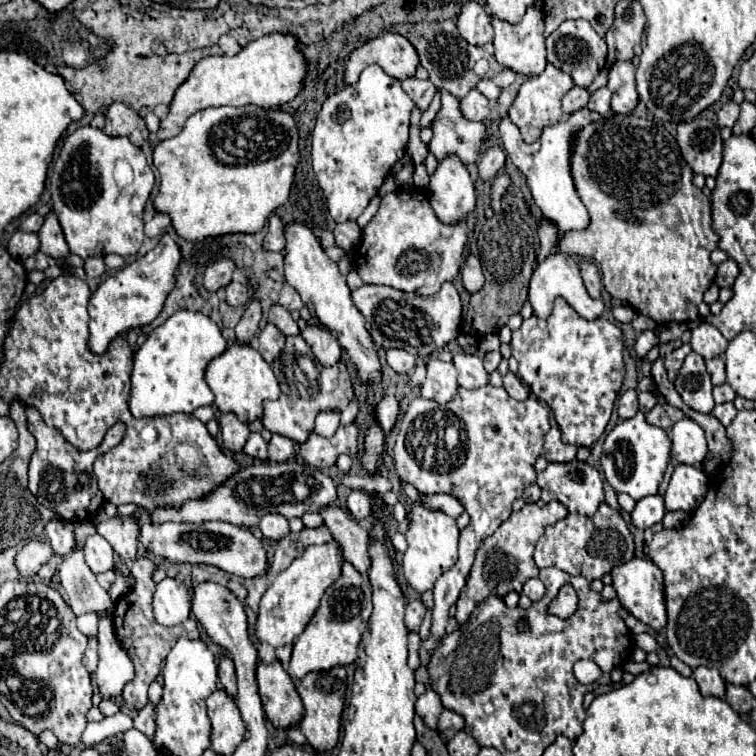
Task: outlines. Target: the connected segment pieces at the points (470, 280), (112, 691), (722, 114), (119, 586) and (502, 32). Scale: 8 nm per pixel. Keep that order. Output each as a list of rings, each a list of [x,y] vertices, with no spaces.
[[[467,254],[467,256],[465,256],[465,262],[463,262],[463,266],[461,266],[461,278],[463,278],[465,288],[467,288],[471,294],[477,292],[477,290],[483,286],[485,278],[483,278],[481,262],[479,262],[477,256],[473,256],[473,254]]]
[[[111,618],[99,620],[99,666],[95,672],[97,688],[103,698],[115,698],[133,680],[133,664],[115,638]]]
[[[725,102],[721,106],[721,110],[717,112],[717,122],[719,122],[719,128],[731,128],[735,124],[735,120],[739,118],[739,104],[735,102]]]
[[[115,570],[115,572],[117,572],[117,580],[115,580],[115,584],[111,586],[111,590],[109,590],[109,596],[111,596],[113,602],[127,592],[127,576],[125,576],[121,570]]]
[[[531,6],[527,8],[523,20],[519,24],[509,24],[509,22],[503,22],[499,18],[491,18],[491,24],[493,24],[493,30],[495,30],[495,40],[493,40],[493,46],[495,46],[495,58],[501,66],[505,68],[511,68],[513,72],[517,74],[523,74],[523,76],[537,76],[543,72],[547,60],[545,60],[545,36],[543,36],[543,14]]]

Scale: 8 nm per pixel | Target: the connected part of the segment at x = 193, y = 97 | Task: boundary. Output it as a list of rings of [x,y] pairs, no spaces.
[[[271,34],[263,36],[255,42],[249,42],[239,54],[235,56],[209,56],[203,58],[189,78],[177,88],[175,98],[169,106],[169,114],[161,120],[161,126],[143,146],[147,160],[151,164],[153,146],[177,136],[183,130],[183,124],[191,114],[211,106],[245,106],[257,104],[261,108],[275,108],[289,100],[293,100],[303,90],[303,76],[307,74],[307,62],[297,48],[297,38],[287,34]]]

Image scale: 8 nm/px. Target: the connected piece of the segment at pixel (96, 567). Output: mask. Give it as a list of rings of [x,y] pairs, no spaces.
[[[93,534],[87,538],[85,542],[85,562],[87,566],[99,574],[99,572],[107,572],[109,568],[113,568],[113,558],[115,552],[111,548],[111,544],[107,544],[107,540],[103,540],[103,536]]]

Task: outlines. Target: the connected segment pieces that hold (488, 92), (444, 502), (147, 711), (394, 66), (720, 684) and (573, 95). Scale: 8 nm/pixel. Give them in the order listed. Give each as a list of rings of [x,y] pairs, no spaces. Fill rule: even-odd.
[[[481,78],[479,84],[477,84],[477,90],[479,90],[481,94],[485,94],[491,102],[497,100],[497,96],[499,96],[499,92],[501,92],[501,88],[497,88],[489,78]]]
[[[421,494],[419,496],[419,502],[425,508],[441,510],[441,512],[445,512],[451,518],[457,518],[463,512],[461,502],[457,498],[453,498],[453,496],[449,496],[449,494]]]
[[[151,702],[145,704],[139,710],[139,714],[135,716],[133,722],[135,722],[135,728],[141,730],[147,738],[153,738],[153,734],[155,734],[155,712],[153,712],[153,704]]]
[[[385,32],[383,36],[373,38],[365,42],[361,48],[353,50],[345,68],[345,84],[355,84],[363,68],[371,64],[379,64],[383,72],[387,72],[389,76],[405,80],[415,76],[419,56],[405,36]]]
[[[699,666],[693,670],[693,678],[699,684],[699,690],[703,696],[715,696],[715,698],[725,696],[725,680],[719,676],[715,668]]]
[[[573,86],[565,96],[563,96],[563,114],[569,116],[571,112],[577,112],[579,108],[585,108],[589,102],[589,92],[585,88]]]

